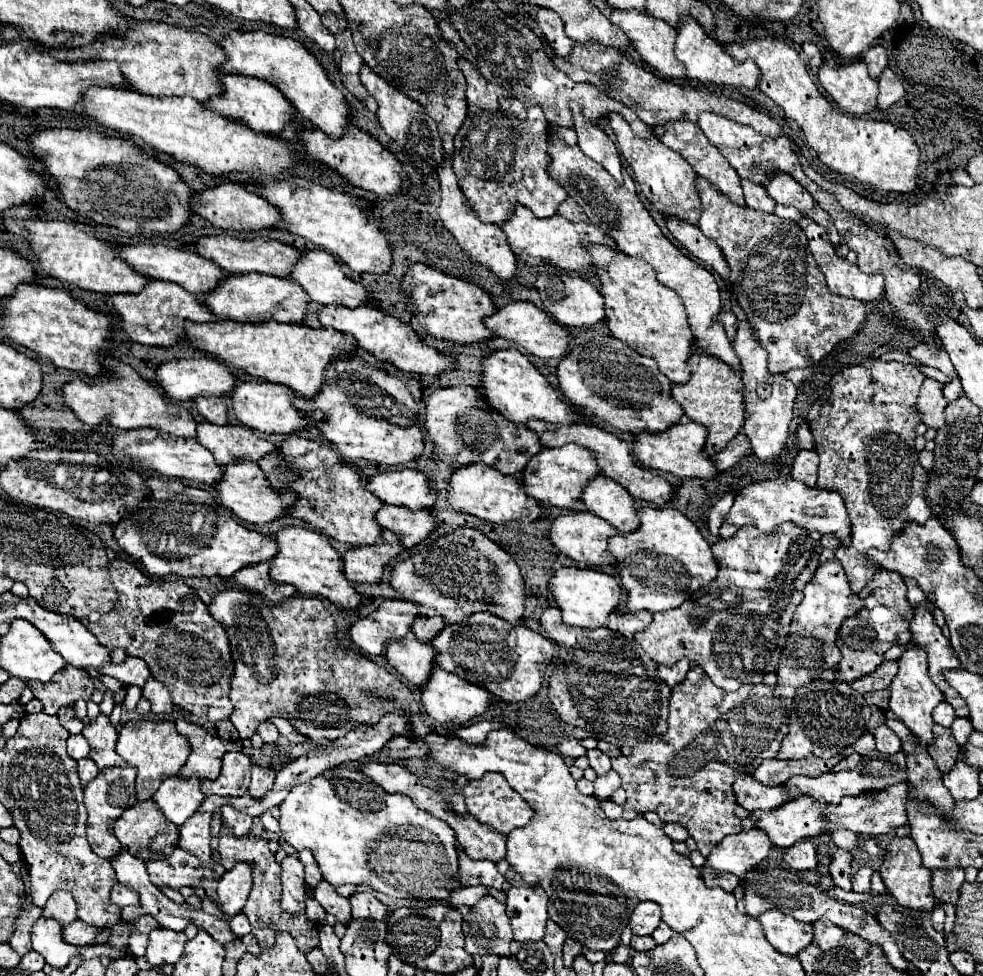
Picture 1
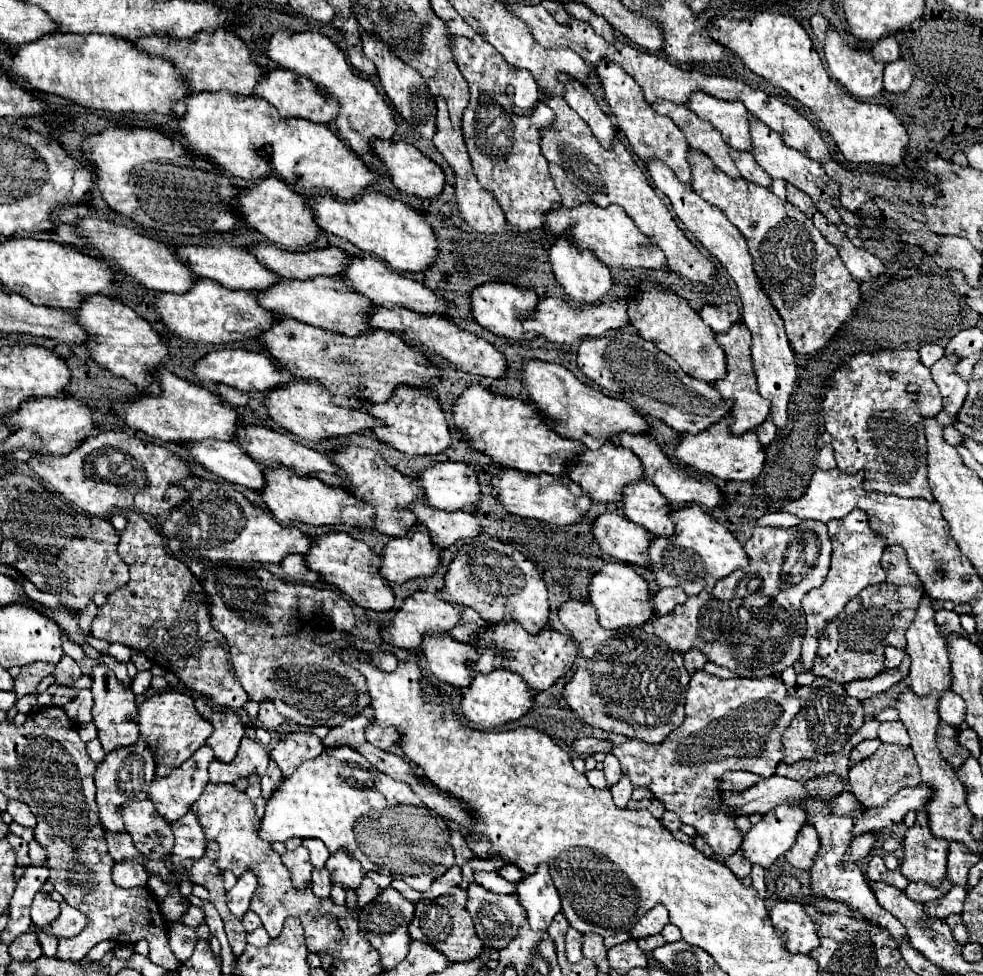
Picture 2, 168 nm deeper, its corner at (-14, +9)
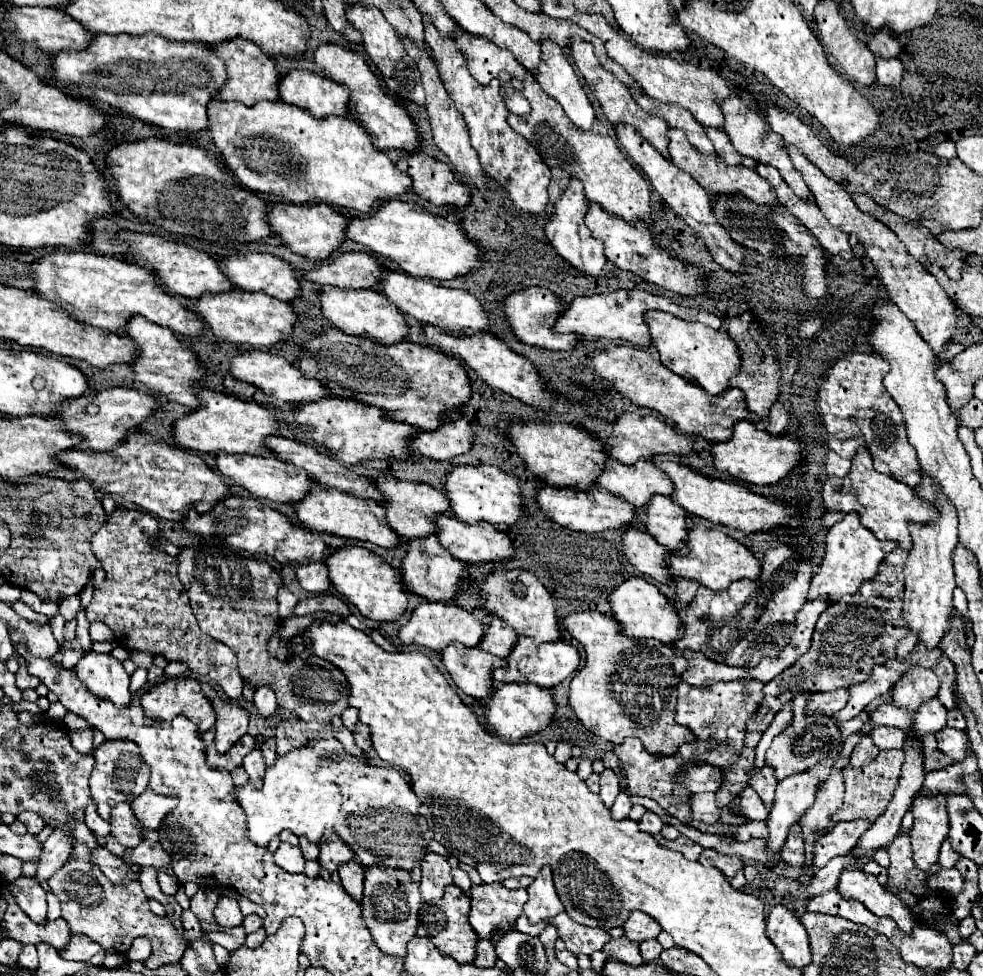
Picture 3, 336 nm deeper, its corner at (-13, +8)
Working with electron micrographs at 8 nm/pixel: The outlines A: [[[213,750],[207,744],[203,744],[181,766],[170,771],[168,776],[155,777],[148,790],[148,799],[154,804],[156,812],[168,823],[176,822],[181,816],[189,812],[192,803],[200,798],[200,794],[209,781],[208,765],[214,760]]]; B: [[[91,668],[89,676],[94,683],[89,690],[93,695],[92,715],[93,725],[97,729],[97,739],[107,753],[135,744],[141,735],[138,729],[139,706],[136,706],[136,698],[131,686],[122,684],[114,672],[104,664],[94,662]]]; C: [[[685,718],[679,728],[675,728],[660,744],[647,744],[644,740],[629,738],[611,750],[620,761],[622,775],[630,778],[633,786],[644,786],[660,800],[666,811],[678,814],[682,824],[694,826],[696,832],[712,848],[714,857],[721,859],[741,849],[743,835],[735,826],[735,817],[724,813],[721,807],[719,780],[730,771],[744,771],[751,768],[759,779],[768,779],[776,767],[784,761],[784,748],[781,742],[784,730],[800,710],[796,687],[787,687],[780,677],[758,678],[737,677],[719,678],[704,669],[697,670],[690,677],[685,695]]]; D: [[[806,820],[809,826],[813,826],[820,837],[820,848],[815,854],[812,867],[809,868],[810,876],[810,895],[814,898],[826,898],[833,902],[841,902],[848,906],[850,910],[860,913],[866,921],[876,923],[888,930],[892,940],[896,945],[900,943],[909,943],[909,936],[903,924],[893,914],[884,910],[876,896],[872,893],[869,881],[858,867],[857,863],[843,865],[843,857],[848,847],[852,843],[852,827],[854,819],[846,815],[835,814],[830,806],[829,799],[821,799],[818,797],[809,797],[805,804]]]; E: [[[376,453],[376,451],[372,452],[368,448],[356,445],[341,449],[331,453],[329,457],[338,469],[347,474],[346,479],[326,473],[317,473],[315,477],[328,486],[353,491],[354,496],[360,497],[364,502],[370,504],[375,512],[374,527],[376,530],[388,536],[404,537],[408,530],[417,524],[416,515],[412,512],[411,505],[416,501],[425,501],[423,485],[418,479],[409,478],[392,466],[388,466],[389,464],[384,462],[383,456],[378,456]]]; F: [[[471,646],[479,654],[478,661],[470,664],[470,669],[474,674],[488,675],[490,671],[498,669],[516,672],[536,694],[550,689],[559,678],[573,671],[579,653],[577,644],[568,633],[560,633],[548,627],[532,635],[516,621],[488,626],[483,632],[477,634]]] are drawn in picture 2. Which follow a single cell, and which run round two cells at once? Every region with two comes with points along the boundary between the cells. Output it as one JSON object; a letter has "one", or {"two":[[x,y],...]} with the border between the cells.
{"A":"one","B":"one","C":"one","D":"one","E":"one","F":"one"}

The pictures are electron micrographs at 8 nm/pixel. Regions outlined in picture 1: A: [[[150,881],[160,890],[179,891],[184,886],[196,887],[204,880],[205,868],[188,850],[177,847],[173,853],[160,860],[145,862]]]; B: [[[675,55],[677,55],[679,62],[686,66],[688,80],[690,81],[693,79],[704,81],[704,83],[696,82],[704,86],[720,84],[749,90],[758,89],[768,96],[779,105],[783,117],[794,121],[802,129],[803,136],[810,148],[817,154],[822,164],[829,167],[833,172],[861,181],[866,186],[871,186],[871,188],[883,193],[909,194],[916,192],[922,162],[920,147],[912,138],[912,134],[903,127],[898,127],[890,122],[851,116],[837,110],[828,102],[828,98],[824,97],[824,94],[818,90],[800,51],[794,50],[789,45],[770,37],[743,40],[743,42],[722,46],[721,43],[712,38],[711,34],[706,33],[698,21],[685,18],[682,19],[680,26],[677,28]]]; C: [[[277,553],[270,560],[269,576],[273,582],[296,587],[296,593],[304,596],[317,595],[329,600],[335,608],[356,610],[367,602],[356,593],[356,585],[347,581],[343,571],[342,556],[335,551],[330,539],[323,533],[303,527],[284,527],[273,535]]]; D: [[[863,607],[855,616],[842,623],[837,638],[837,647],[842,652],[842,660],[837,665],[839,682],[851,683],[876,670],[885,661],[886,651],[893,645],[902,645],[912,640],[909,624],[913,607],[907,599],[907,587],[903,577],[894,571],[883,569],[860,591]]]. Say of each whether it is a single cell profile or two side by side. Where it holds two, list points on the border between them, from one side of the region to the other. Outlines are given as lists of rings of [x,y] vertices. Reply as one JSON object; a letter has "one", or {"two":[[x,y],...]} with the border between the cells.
{"A":"one","B":{"two":[[724,46],[723,48],[736,60],[749,59],[757,67],[761,73],[759,89]]},"C":"one","D":"one"}

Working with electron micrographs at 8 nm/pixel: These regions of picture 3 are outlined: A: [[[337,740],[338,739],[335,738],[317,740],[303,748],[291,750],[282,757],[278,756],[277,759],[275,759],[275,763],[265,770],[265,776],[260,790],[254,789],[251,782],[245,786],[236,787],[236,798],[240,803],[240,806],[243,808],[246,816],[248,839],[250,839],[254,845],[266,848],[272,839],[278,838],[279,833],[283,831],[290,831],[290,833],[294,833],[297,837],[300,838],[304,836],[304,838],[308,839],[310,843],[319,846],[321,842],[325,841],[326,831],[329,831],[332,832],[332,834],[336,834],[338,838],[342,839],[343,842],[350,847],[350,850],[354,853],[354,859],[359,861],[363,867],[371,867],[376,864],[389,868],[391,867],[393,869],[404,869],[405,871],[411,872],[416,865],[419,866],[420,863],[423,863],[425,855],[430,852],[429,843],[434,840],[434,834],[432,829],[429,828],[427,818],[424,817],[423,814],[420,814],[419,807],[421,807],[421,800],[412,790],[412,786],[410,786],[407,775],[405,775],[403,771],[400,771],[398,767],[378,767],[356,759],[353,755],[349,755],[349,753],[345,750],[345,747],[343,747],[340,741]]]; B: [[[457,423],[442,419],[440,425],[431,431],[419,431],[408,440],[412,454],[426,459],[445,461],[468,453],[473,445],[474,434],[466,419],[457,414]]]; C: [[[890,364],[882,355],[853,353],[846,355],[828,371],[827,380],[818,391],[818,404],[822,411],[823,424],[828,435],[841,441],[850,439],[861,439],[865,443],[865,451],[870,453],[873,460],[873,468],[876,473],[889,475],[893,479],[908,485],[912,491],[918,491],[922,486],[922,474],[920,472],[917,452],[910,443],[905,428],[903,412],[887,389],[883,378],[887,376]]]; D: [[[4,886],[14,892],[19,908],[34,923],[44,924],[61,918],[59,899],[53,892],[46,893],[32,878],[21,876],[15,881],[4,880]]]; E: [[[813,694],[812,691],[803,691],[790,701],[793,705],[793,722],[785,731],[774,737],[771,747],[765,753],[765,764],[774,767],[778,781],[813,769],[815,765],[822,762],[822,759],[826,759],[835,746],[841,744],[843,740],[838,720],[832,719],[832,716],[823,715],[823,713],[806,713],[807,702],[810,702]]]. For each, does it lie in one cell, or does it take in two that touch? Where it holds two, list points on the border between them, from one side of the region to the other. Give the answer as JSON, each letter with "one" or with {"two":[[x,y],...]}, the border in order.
{"A":"one","B":"one","C":"one","D":{"two":[[47,893],[47,907],[47,920]]},"E":"one"}

